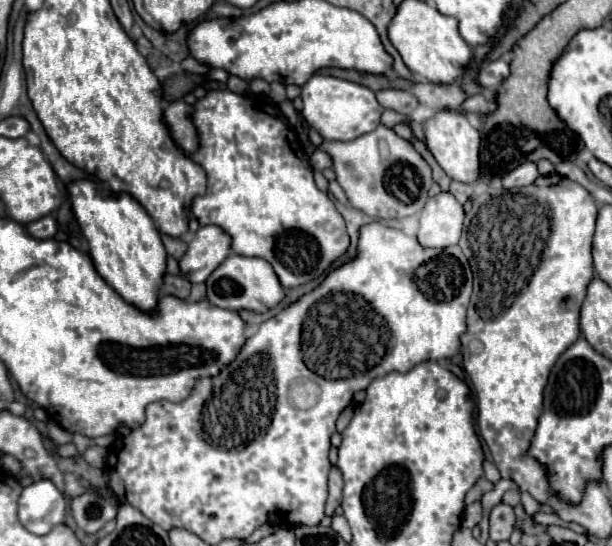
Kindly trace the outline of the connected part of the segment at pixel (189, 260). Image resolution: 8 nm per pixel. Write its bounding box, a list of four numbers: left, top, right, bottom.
[179,225,229,283]

